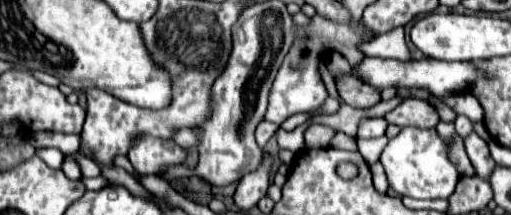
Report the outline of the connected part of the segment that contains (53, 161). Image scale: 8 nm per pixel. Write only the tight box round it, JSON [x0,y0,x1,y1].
[36,148,61,170]

